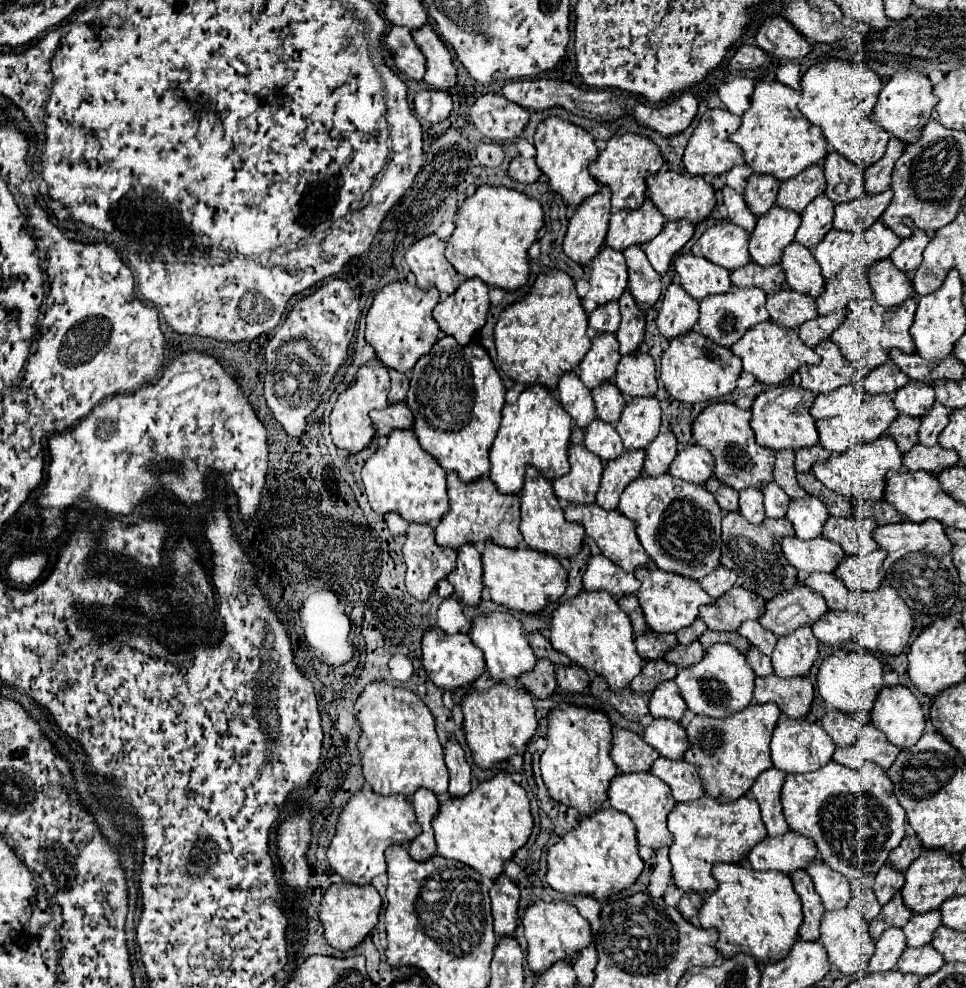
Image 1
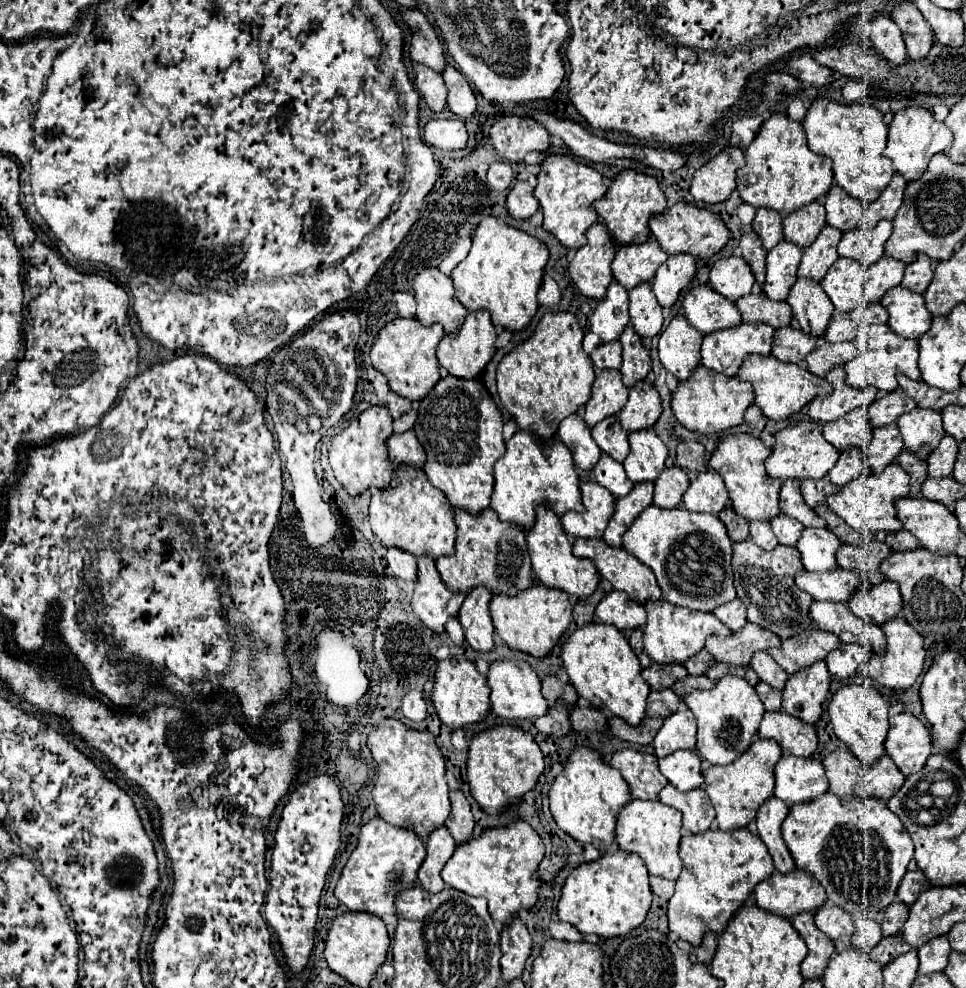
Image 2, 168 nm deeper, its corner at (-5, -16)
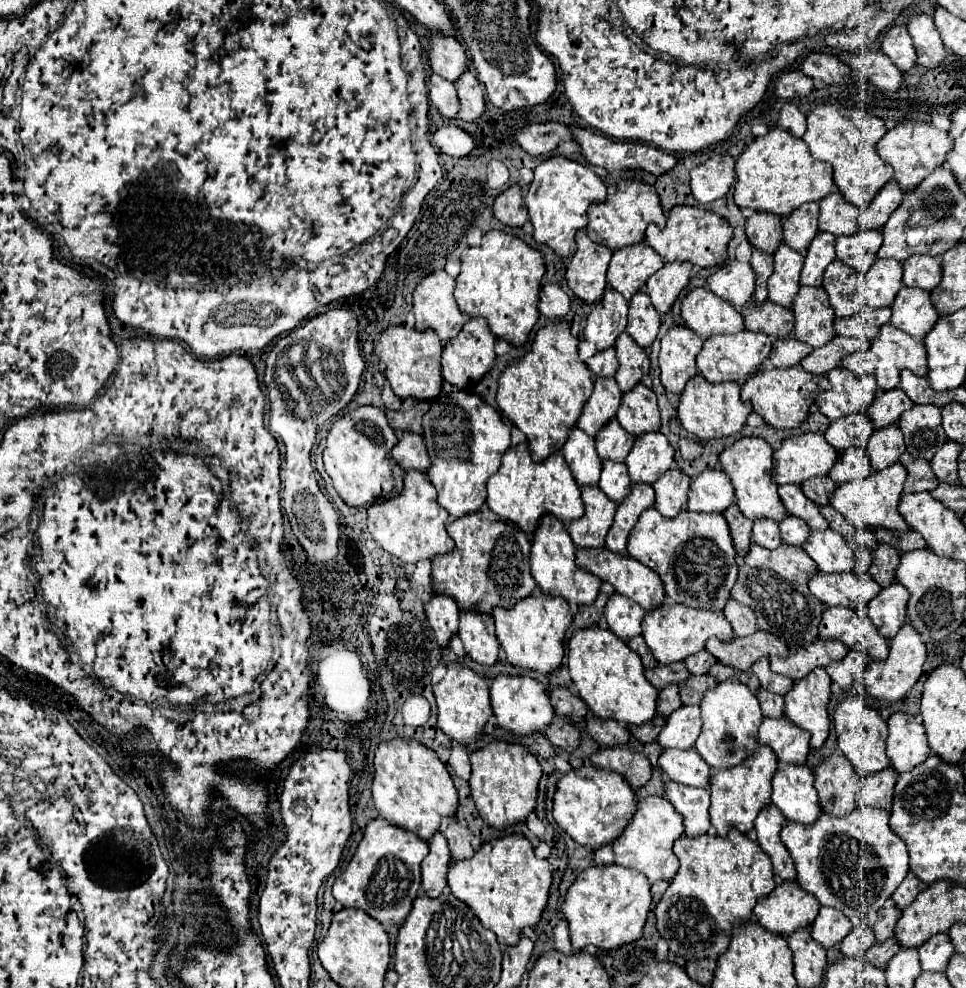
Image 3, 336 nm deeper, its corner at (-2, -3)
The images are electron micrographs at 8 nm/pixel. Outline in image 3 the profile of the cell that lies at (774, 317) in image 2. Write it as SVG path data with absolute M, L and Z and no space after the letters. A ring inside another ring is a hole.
M766 301L762 307L750 307L744 313L744 325L748 331L760 331L768 337L782 339L794 329L794 315L790 309L778 307Z

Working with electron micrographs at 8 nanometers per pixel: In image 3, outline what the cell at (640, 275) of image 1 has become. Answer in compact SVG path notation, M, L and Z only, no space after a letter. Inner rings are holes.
M636 293L630 299L630 311L628 311L628 327L626 333L640 345L650 347L660 331L660 315L650 303L650 297L646 293Z

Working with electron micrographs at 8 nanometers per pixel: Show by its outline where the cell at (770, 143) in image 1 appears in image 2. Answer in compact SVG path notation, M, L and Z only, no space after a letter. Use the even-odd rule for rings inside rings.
M781 112L761 124L755 140L745 150L745 166L737 172L737 190L743 202L753 204L755 208L773 208L785 214L795 212L815 198L823 198L831 184L831 160L811 152L805 144L803 124Z

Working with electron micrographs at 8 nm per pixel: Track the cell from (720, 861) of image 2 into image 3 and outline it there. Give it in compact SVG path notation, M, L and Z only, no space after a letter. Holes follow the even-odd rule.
M734 829L724 839L718 835L716 837L700 835L696 839L680 837L674 843L674 855L680 861L680 869L656 907L656 929L660 937L668 941L670 953L674 953L676 957L682 957L684 961L698 959L716 961L728 949L734 927L742 925L744 921L750 921L752 907L758 903L758 899L770 895L772 889L776 887L772 863L758 843L754 843L746 835L740 835L740 831Z

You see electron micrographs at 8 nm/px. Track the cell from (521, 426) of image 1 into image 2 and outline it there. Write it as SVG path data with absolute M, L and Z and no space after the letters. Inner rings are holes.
M517 430L507 440L505 456L495 462L495 486L491 494L491 508L499 514L499 520L531 528L535 522L537 504L551 506L557 516L563 516L569 510L583 512L579 476L575 472L575 462L571 460L569 448L559 438L541 442L535 432Z

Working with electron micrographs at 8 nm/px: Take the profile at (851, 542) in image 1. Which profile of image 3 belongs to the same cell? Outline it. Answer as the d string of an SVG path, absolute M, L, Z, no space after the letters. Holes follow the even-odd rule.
M880 545L874 551L874 561L870 571L876 571L876 583L882 587L888 587L888 583L896 581L896 567L900 563L900 555L890 545Z

